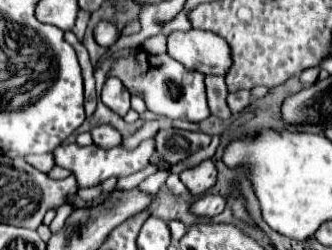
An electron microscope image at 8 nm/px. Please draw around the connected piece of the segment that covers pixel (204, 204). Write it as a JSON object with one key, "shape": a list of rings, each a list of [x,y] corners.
{"shape":[[[207,193],[207,195],[201,195],[193,205],[191,205],[191,211],[195,213],[195,215],[207,215],[207,217],[213,217],[213,215],[217,215],[217,213],[221,213],[223,209],[225,209],[225,203],[227,203],[227,199],[223,197],[223,195],[211,195],[211,193]]]}

